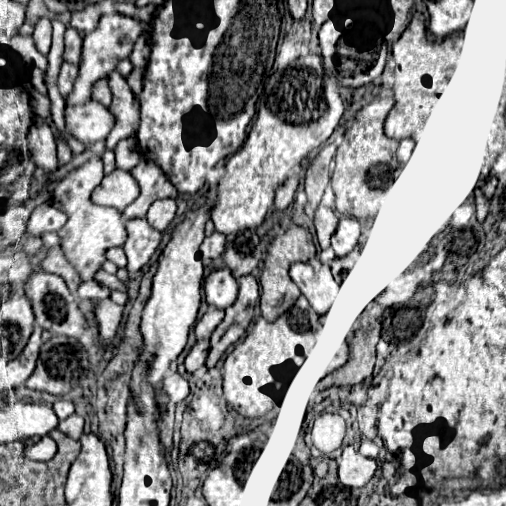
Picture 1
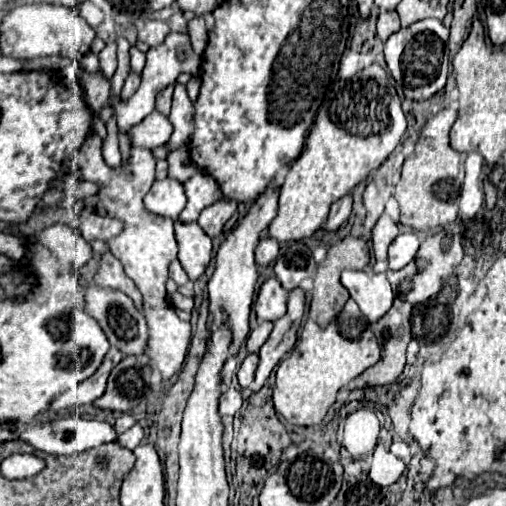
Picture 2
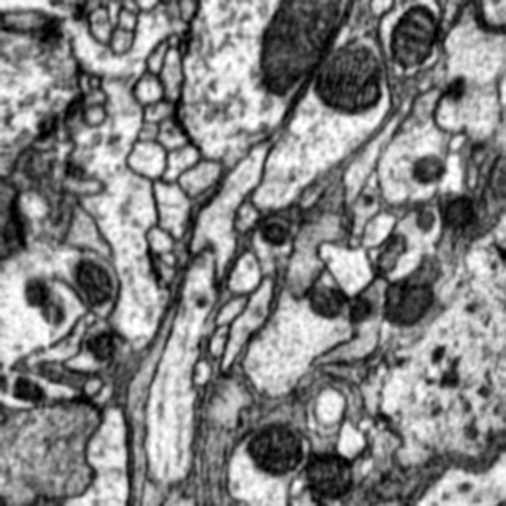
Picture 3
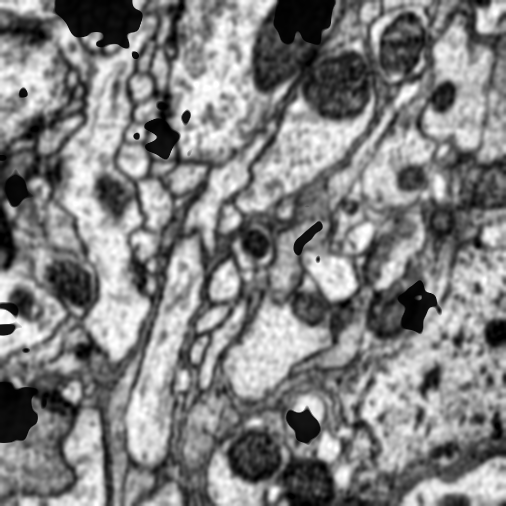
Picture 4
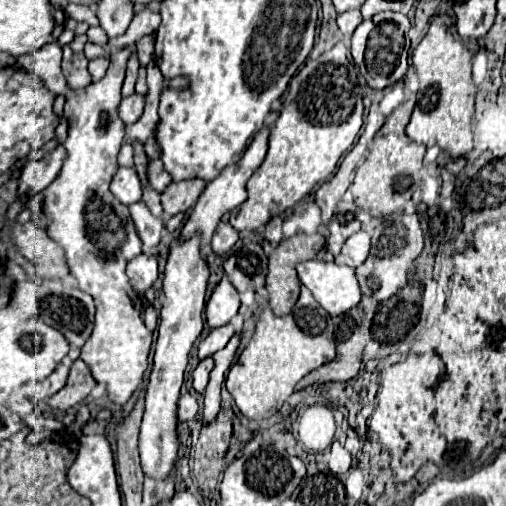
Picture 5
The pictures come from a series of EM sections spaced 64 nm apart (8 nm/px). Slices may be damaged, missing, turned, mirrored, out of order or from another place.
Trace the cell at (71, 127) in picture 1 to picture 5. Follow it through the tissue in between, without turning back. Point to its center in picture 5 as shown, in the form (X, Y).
(131, 109)

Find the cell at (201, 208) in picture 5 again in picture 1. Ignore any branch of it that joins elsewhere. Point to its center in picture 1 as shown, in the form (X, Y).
(178, 283)

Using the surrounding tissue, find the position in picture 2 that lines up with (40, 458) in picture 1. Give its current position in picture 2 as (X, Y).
(98, 471)

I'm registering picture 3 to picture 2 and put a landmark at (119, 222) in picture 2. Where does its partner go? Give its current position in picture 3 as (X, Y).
(101, 183)

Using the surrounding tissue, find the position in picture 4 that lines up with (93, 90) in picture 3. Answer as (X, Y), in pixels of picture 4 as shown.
(80, 93)

